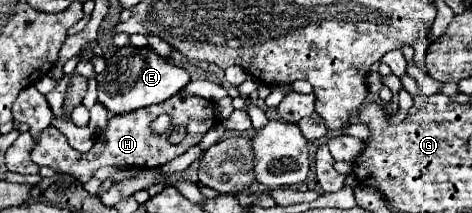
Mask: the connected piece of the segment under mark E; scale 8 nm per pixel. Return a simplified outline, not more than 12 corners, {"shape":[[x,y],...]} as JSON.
{"shape":[[128,44],[96,76],[112,114],[168,100],[190,72]]}

